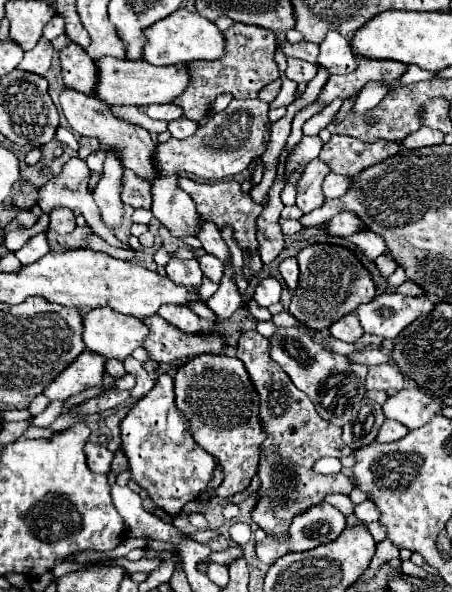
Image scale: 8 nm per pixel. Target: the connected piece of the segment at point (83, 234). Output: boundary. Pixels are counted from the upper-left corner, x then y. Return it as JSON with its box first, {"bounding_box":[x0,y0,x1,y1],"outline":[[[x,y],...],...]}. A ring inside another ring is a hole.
{"bounding_box":[59,224,93,248],"outline":[[[85,224],[85,226],[75,226],[75,230],[69,234],[69,236],[61,236],[61,240],[59,240],[59,244],[63,246],[63,248],[83,248],[83,244],[87,244],[85,242],[85,238],[89,236],[89,234],[93,234],[93,230],[91,230],[91,226],[89,224]]]}

